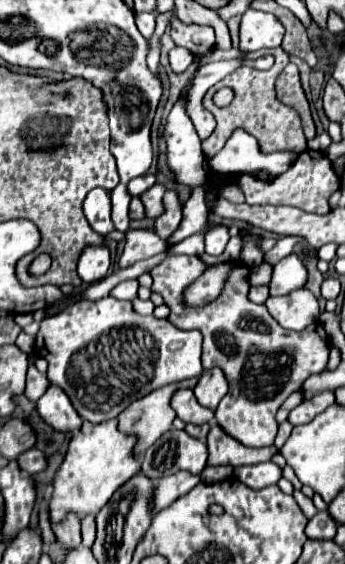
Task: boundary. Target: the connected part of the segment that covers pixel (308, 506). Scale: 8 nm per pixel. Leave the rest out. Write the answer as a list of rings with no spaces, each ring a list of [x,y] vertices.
[[[294,490],[294,500],[298,502],[298,506],[302,508],[302,512],[304,512],[304,516],[306,516],[306,518],[312,518],[312,516],[317,513],[314,502],[312,502],[310,498],[306,498],[300,490]]]

